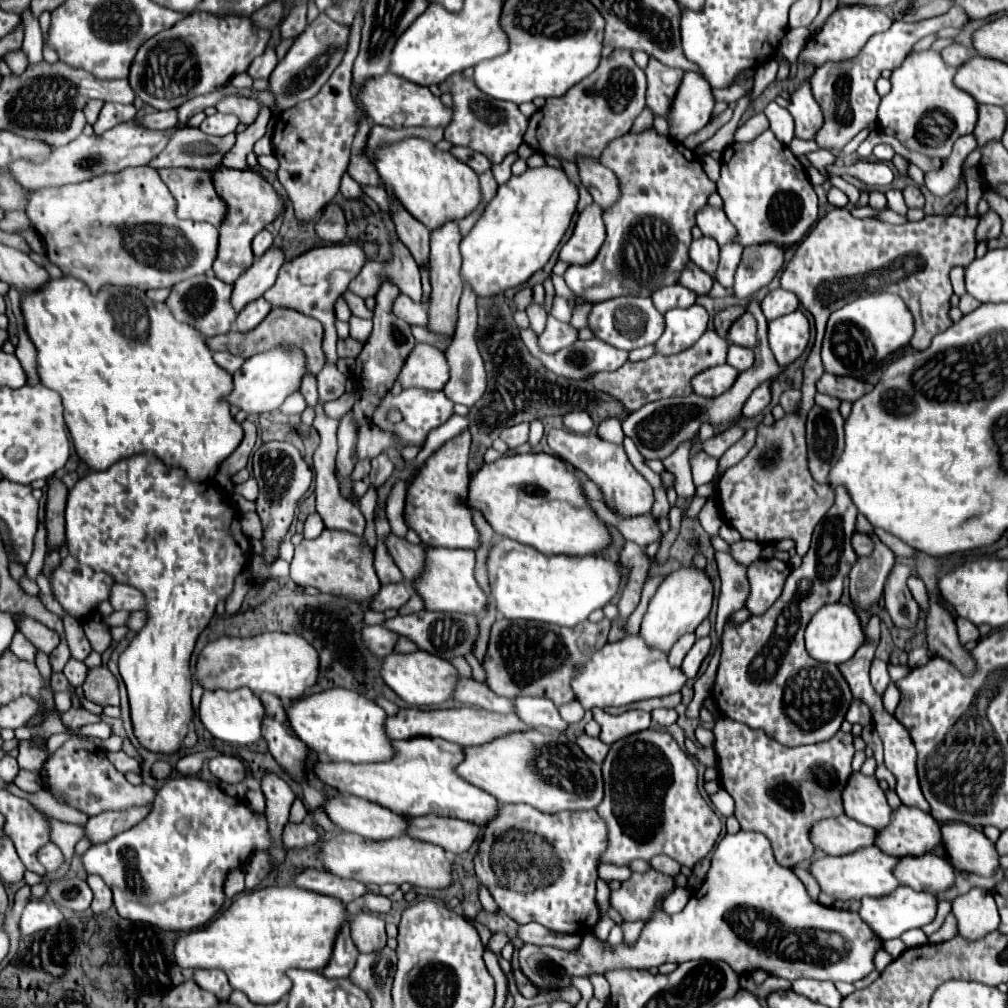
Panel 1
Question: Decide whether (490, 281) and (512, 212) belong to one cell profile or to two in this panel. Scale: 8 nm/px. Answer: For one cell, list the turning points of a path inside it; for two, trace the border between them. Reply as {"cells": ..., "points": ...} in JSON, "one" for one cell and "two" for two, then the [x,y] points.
{"cells":"one","points":[[494,270]]}

